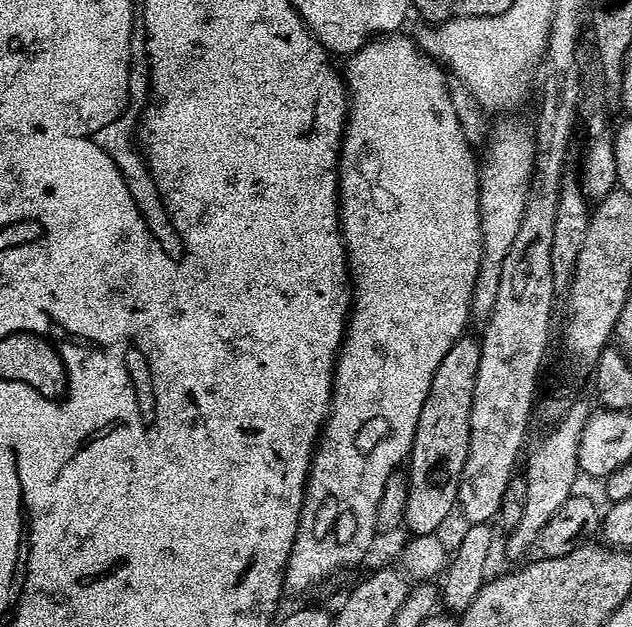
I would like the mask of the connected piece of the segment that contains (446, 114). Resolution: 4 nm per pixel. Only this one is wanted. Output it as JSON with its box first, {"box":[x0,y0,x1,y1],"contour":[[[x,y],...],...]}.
{"box":[283,35,535,597],"contour":[[[403,35],[380,36],[361,46],[345,60],[349,107],[339,153],[339,228],[343,231],[343,244],[347,247],[353,295],[347,327],[343,333],[343,344],[339,347],[339,357],[335,359],[331,411],[327,414],[327,421],[323,423],[323,430],[315,445],[315,455],[311,457],[311,472],[307,475],[307,485],[303,487],[303,505],[299,515],[297,538],[293,538],[293,550],[283,571],[283,591],[288,597],[305,595],[310,588],[315,588],[322,580],[329,579],[338,568],[347,568],[350,564],[357,563],[370,550],[371,543],[374,542],[375,536],[377,537],[377,504],[381,502],[381,494],[389,476],[400,467],[402,460],[406,461],[410,457],[417,430],[417,418],[421,418],[421,406],[425,406],[433,374],[437,366],[441,366],[441,358],[445,358],[445,354],[449,354],[451,347],[465,334],[466,328],[463,327],[467,324],[467,315],[472,312],[479,322],[483,322],[493,310],[493,302],[497,302],[497,282],[501,282],[501,266],[505,262],[509,246],[513,246],[513,238],[517,238],[517,229],[520,228],[521,218],[525,214],[527,196],[531,193],[531,173],[535,170],[535,142],[532,133],[528,129],[526,132],[519,124],[503,124],[496,132],[494,129],[482,149],[483,161],[478,168],[475,165],[476,153],[468,144],[461,130],[461,122],[457,122],[457,113],[453,111],[448,77],[443,77],[442,70],[429,57],[422,56],[418,46]]]}

